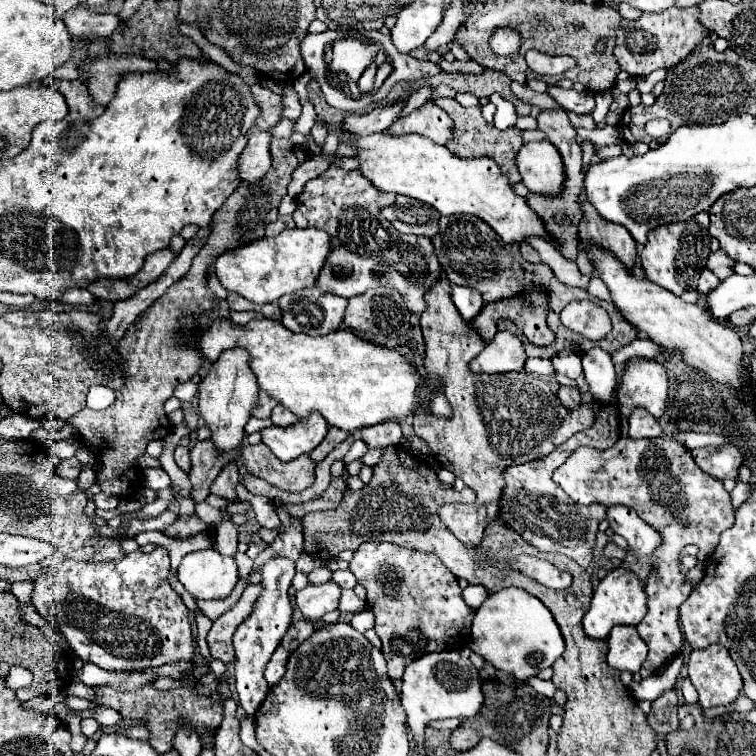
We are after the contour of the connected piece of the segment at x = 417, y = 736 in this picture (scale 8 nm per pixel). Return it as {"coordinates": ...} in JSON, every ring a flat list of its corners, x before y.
{"coordinates":[[469,648,431,652,415,662,407,664,401,684,401,706,407,712,407,724,411,726,413,740,423,748,423,732,431,720,439,718,471,718,483,704,481,680,477,668,469,660]]}

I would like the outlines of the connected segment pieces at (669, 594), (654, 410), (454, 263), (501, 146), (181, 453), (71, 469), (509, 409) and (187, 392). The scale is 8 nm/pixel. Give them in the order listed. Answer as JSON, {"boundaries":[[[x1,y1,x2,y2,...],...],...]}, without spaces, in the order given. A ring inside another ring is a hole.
{"boundaries":[[[667,436,643,440,619,438,619,442,607,450,583,446,555,470,553,480,579,506,593,502,603,506,625,504,635,508,635,512,639,512,649,526,659,530,663,540,657,554,653,554,655,564,645,582,649,610,637,624,637,632,649,646,643,668,649,672,661,670,671,658,685,650,687,642,679,624,679,606,697,586,697,582,687,584,685,574,679,568,679,554,687,544,695,544,699,548,699,558,707,558,715,550,721,532,735,522,731,496,725,492,719,480,707,476,695,464,693,456,683,444]],[[631,358,625,364,623,382,617,394,617,402,623,406,621,420,629,418,635,406,649,410,655,418,665,416,669,404,667,384,667,372,661,364,645,358]],[[461,214,461,216,441,216,439,220,439,234,435,238,431,238,433,246,435,246,435,254,441,262,441,268,443,272,447,274,447,278,451,280,451,284,459,284,459,286,469,286,469,288,475,288,483,294,483,300,485,302,497,302,501,298,509,298,509,296,515,296,519,292,523,292,529,284,541,284,549,294,551,294,551,300,549,300,549,326,555,334,555,350,571,350,571,352,577,352,577,354,583,354,595,346,607,350,607,352,613,352,625,344,629,344,631,340,635,340,639,336,637,328,627,324,627,320,621,318,621,314,615,312,615,308,607,302,603,302,603,308,607,310,611,322,613,322,613,328,609,332,609,336,605,336,603,340,589,340,589,338,583,338,579,334,573,334,571,330,567,330,561,322,559,322,559,312,575,298,587,298,595,304,601,304,601,300,597,300,595,296,591,296,587,290,581,290,581,288,571,288,571,286,565,286,561,284,553,270,547,266,547,264,531,264,531,262,525,262,519,254,519,246,517,244,505,244,499,234,495,234,495,230,491,230,491,226,487,226,487,222,483,222,481,218,475,218,473,214]],[[435,98,433,100,437,106,441,106,451,118,453,118,453,138,447,142,449,152,453,152,459,158,479,158,479,156,489,156,495,160,501,168,501,174,505,174,513,186,521,182,521,174,515,166,515,154,519,146,523,146,523,130,519,128,507,128,507,130,497,130,495,126,487,126,487,122,481,118,481,106,475,108,463,108,457,100,453,98]],[[177,446,177,448,175,448,175,462,177,462,177,466,179,466,183,472,189,472,191,462,189,462,189,452,187,452,187,448,183,448,183,446]],[[75,457,67,459,67,462,61,462,59,468,57,468,57,474,59,474,61,478,77,480,77,476,79,476,79,462]],[[441,278,437,286,427,292,427,310,421,314,421,330,425,338,425,388,421,390,421,402,413,418,415,434,425,440,433,452,439,456,439,464,461,478,469,488,475,490,475,504,445,504,439,508,441,522,453,532,453,536,475,548,483,540,483,530,487,520,499,520,499,492,503,490,503,470,511,464,525,464,527,460,537,460,553,452,557,446,567,442,573,434,589,428,595,422,595,408,599,402,583,402,581,406,569,410,555,394,549,392,545,380,525,374,497,374,497,376,475,376,469,372,467,364,479,355,486,343,471,330,471,326,459,318,455,304,451,302,449,282],[443,386,443,394,453,406,451,420,439,420,429,414,431,390]],[[185,382,183,386,177,386,175,388,175,398,179,398,181,402,189,402,189,400,193,400,195,398,195,394,197,394,197,384,193,384,193,382]]]}

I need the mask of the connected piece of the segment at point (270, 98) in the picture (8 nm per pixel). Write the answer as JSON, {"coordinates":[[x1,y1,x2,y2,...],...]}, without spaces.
{"coordinates":[[259,82,251,84,251,94,253,94,257,106,261,108,261,114,255,120,255,128,257,130,273,128,281,120,281,96,271,92,269,88,261,86]]}

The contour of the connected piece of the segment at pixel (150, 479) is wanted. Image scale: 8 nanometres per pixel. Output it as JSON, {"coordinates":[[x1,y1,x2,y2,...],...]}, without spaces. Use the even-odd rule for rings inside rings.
{"coordinates":[[147,468,147,470,143,470,143,482,151,490,161,490,161,488,167,488,171,484,171,480,169,480,169,476,167,476,167,472,163,468]]}

